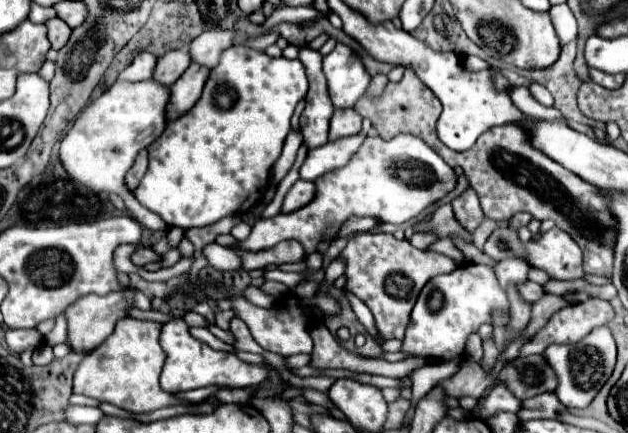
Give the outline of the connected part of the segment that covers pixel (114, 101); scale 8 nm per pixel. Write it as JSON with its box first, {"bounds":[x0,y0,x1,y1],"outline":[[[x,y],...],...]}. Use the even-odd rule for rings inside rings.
{"bounds":[59,81,169,230],"outline":[[[117,81],[79,113],[59,147],[61,165],[71,179],[79,181],[95,193],[117,193],[119,197],[123,197],[126,209],[151,230],[163,230],[167,225],[161,217],[143,207],[131,195],[131,191],[125,187],[125,173],[131,169],[137,153],[143,147],[149,147],[163,133],[167,99],[169,89],[155,81]]]}

